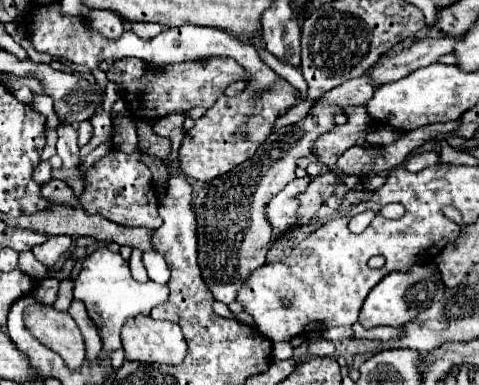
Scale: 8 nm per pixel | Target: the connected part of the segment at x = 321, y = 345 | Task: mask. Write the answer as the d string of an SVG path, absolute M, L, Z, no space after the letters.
M325 339L309 341L307 343L307 353L311 357L333 357L335 355L335 345L331 341L325 341Z

